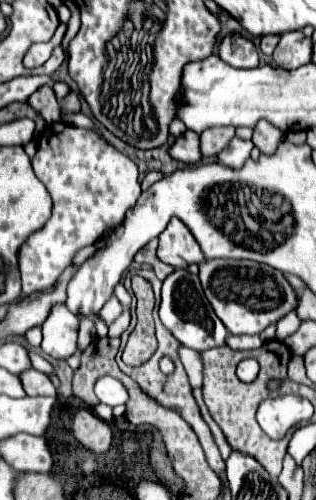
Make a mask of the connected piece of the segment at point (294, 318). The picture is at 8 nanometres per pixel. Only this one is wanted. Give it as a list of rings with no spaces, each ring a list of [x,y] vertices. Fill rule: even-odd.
[[[289,312],[287,316],[283,316],[283,320],[277,322],[277,340],[291,336],[297,328],[299,328],[299,316],[297,312]]]

